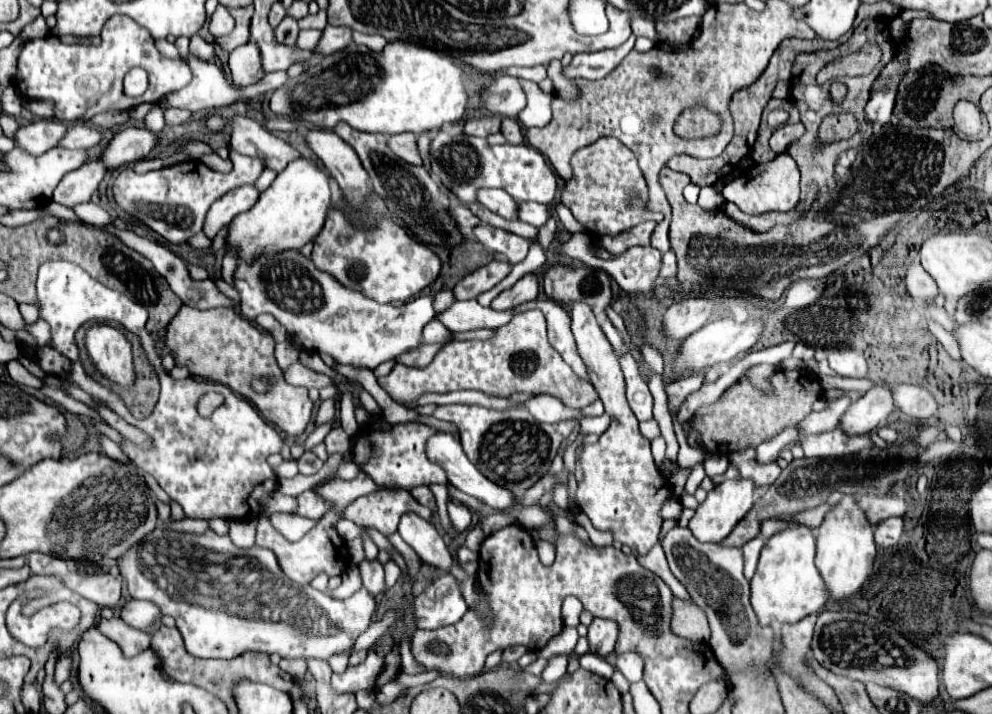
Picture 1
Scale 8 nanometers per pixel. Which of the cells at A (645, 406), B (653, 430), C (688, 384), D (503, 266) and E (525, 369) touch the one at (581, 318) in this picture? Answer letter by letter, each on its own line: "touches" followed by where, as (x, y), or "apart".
A: touches (625, 389)
B: touches (641, 433)
C: apart
D: apart
E: touches (593, 387)

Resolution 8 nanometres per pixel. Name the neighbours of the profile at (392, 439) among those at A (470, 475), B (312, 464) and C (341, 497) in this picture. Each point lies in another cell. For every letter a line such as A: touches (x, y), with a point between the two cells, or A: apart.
A: touches (433, 461)
B: apart
C: touches (371, 478)

